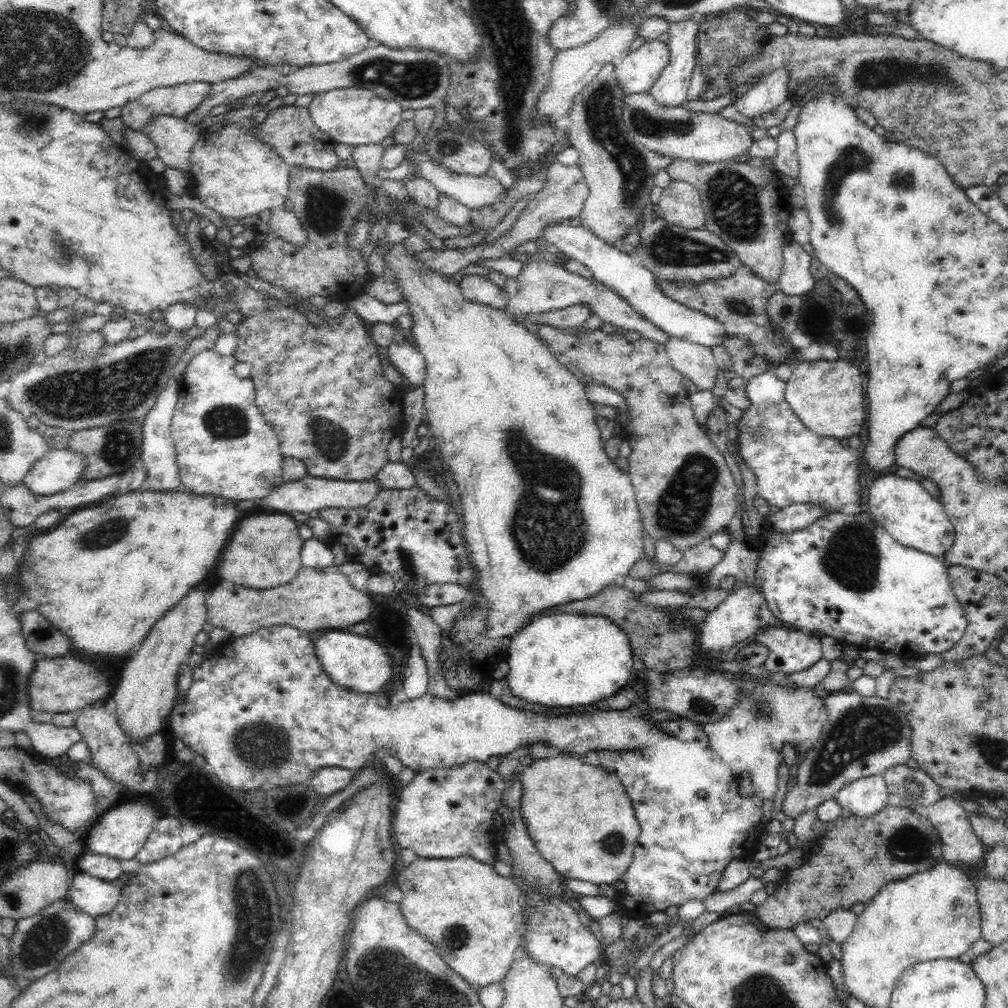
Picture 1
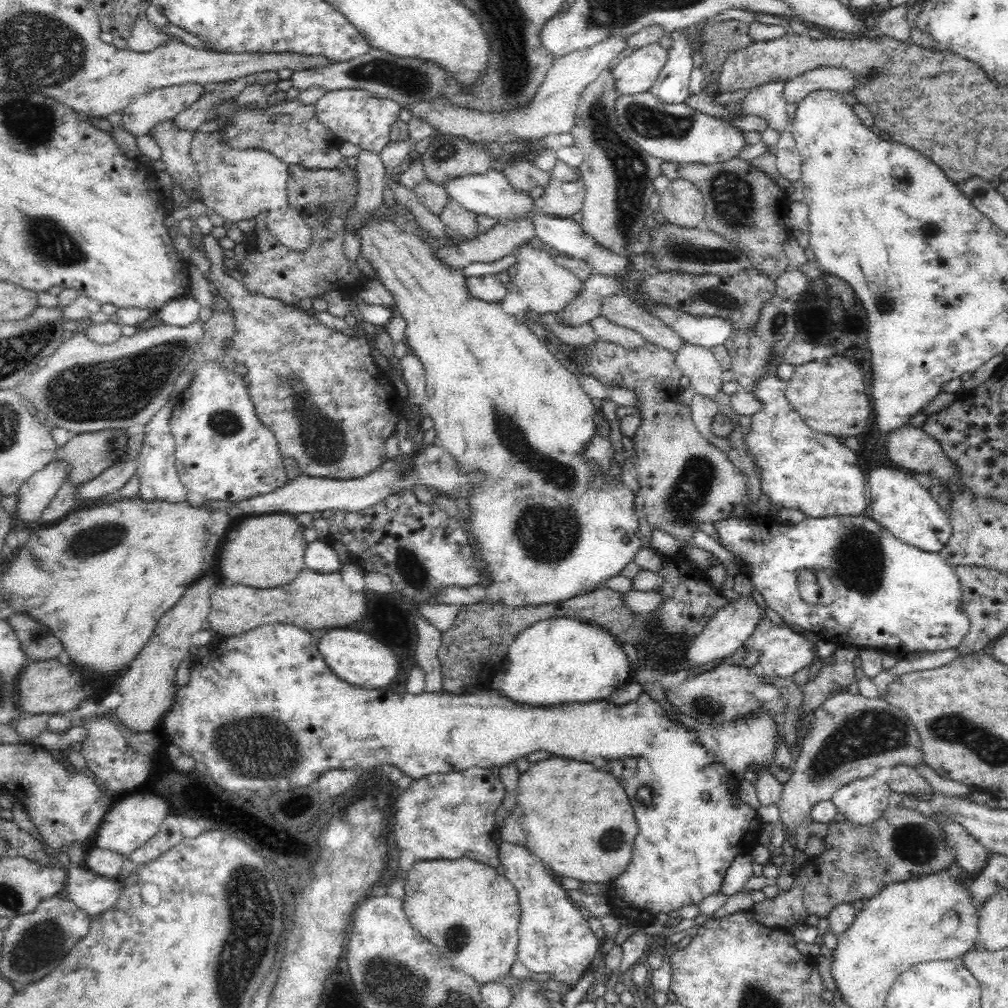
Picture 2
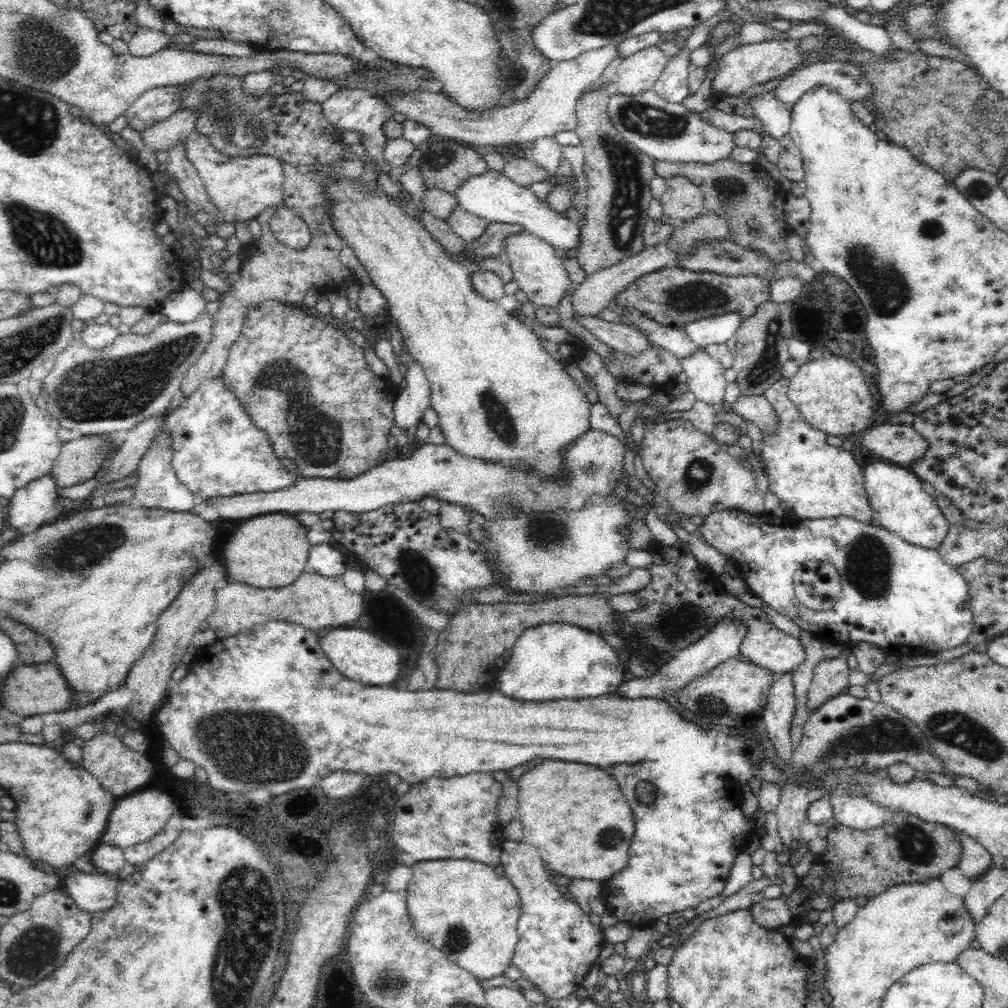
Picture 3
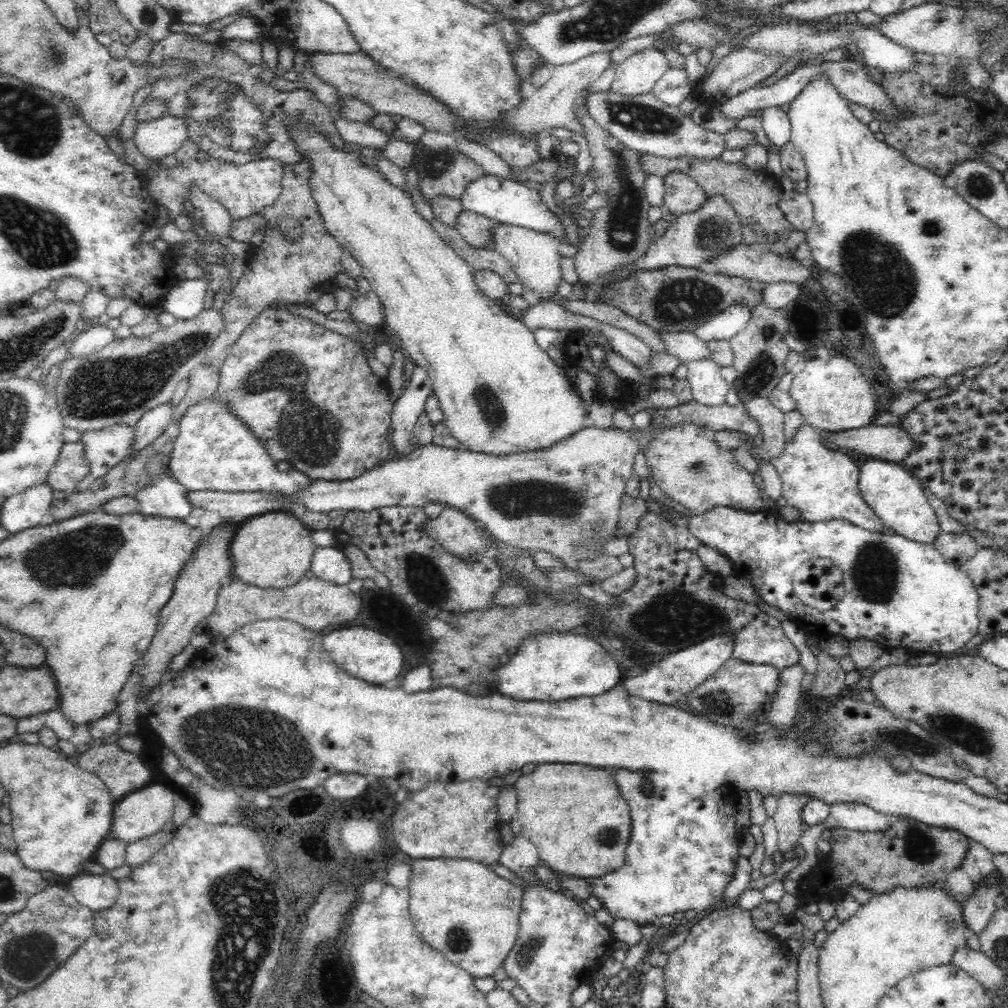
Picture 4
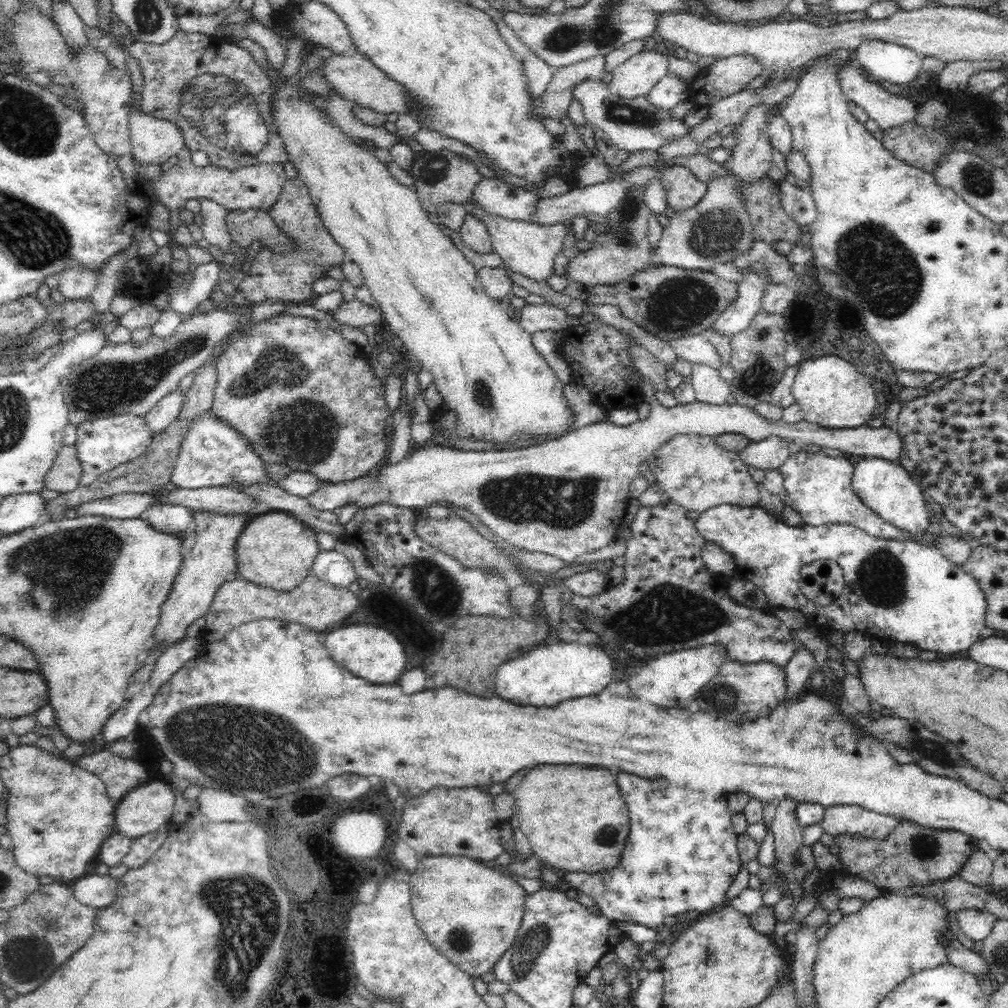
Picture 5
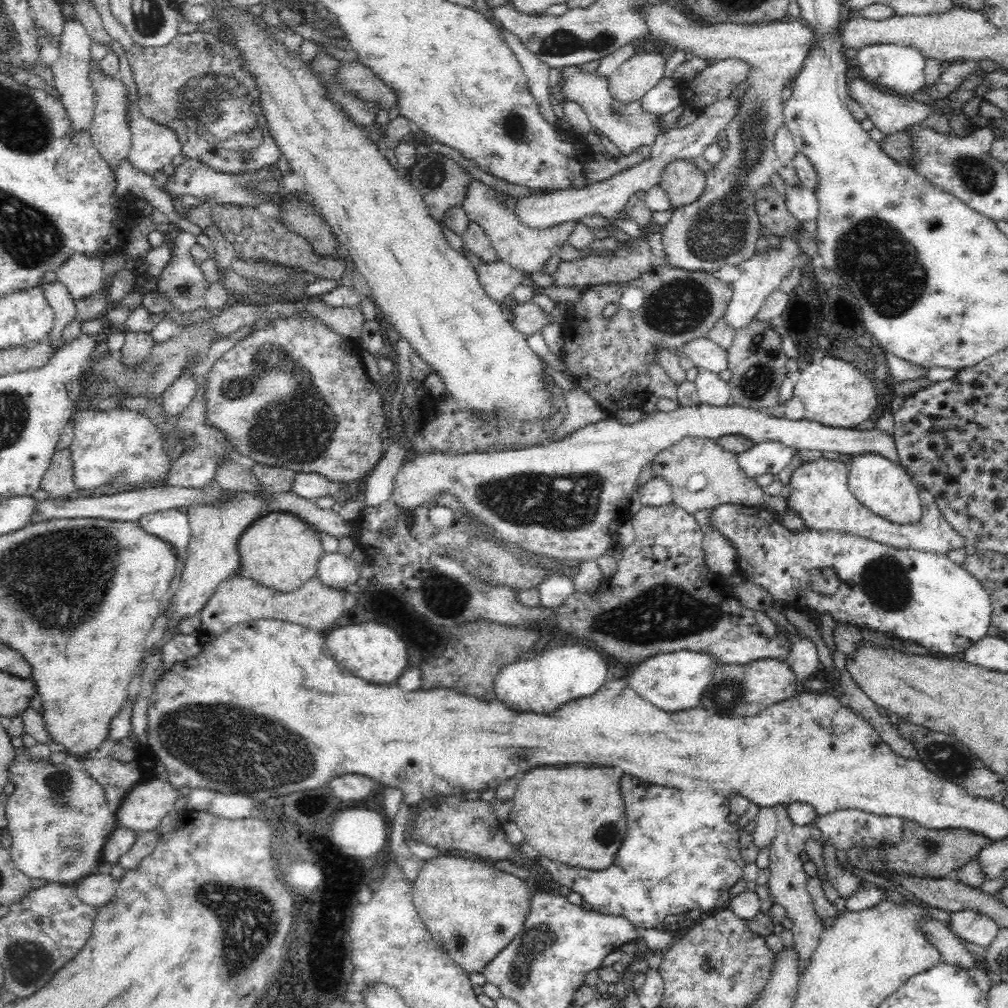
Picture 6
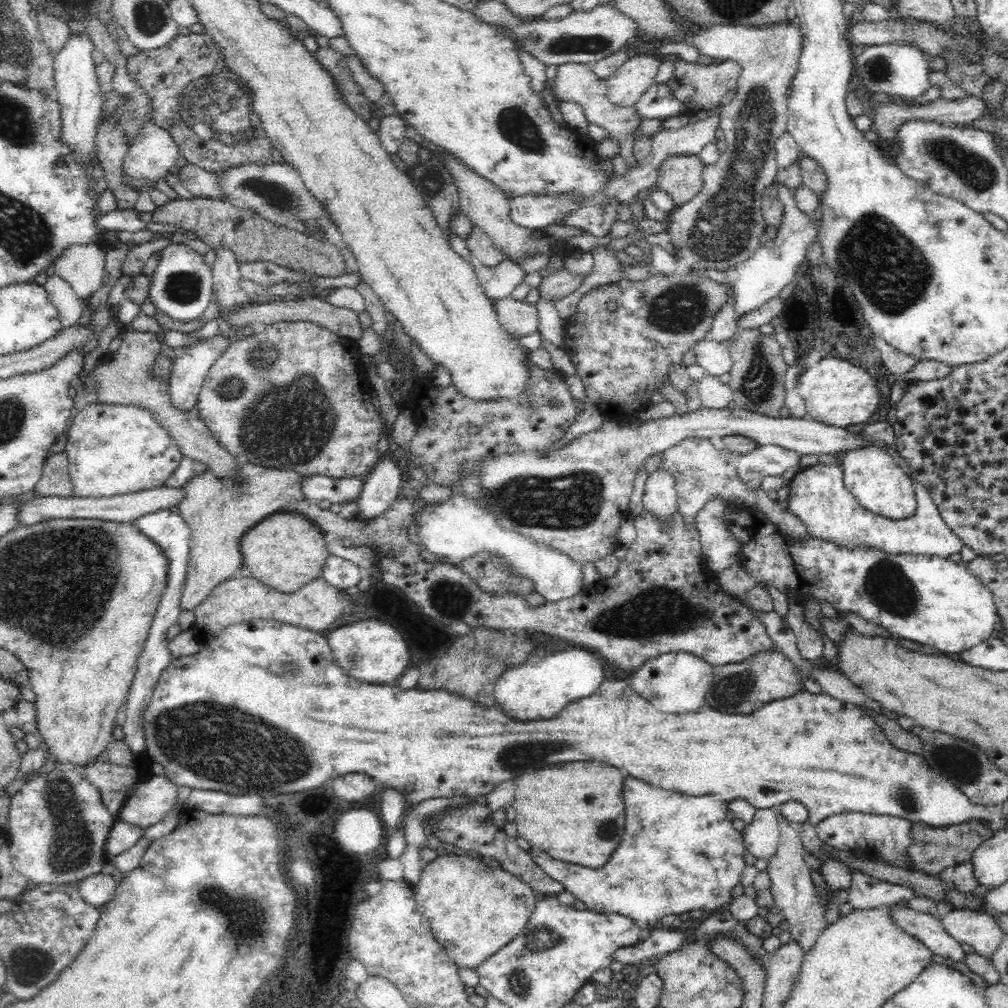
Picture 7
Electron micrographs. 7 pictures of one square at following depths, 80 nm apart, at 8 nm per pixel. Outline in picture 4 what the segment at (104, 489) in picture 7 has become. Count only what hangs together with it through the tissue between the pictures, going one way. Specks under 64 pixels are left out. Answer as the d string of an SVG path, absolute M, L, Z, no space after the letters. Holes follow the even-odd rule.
M122 423L111 425L99 430L80 432L80 442L84 446L84 457L90 465L90 473L75 490L88 490L98 478L105 476L108 471L124 458L134 456L134 436L136 425L130 427Z

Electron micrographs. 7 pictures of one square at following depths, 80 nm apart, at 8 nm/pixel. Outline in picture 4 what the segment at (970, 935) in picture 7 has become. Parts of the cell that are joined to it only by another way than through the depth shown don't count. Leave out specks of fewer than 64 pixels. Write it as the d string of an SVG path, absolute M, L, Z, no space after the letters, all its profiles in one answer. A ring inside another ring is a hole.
M1001 882L976 887L974 896L961 907L961 914L968 931L980 936L994 918L996 904L1000 901Z

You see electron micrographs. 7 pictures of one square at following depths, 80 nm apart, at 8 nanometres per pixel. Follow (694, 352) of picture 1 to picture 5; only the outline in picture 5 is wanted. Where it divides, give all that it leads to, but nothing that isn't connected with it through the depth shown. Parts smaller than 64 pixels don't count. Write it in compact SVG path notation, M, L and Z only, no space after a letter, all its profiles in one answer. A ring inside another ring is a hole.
M695 364L688 380L693 384L698 401L713 405L723 405L730 396L729 382L718 375L718 369Z

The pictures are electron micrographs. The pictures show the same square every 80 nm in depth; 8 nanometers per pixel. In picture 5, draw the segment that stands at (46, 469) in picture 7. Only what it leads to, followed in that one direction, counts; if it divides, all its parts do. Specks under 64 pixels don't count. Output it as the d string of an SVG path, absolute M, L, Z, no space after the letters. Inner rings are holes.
M62 446L52 468L45 475L44 487L54 492L67 493L78 487L82 472L75 446Z

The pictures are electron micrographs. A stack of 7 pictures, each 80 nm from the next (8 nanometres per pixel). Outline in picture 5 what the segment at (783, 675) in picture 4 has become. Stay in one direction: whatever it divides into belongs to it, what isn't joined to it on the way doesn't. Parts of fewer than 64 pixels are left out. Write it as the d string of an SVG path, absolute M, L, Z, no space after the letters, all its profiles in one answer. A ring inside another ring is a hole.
M798 645L785 666L786 682L788 684L787 698L796 698L798 692L804 688L806 680L810 678L810 674L815 670L817 670L817 664L811 650Z

